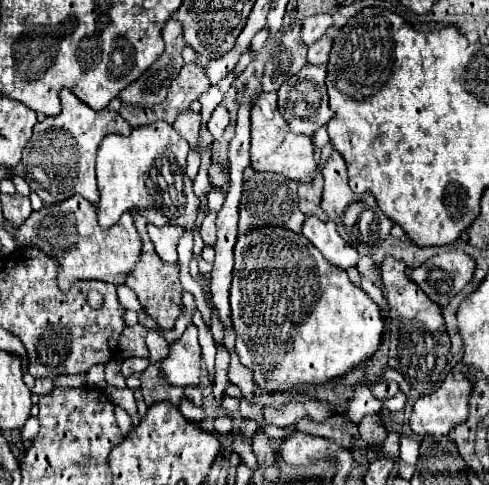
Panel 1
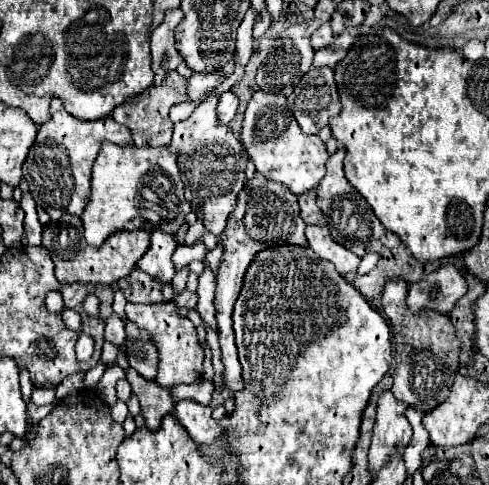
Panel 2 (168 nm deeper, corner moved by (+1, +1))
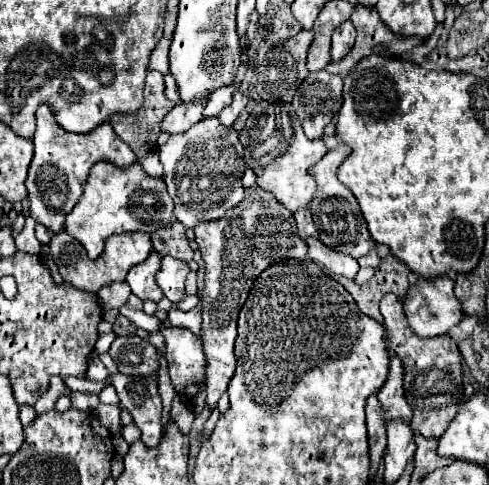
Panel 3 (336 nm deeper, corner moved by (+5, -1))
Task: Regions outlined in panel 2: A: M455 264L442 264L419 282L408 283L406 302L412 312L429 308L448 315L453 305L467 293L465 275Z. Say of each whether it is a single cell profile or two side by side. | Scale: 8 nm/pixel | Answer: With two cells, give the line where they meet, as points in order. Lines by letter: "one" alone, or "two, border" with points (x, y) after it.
A: one

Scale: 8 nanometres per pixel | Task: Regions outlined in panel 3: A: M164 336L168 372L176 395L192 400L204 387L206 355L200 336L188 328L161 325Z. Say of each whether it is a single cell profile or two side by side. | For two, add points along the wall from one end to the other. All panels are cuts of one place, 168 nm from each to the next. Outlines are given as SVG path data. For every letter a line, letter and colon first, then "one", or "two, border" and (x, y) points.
A: one

